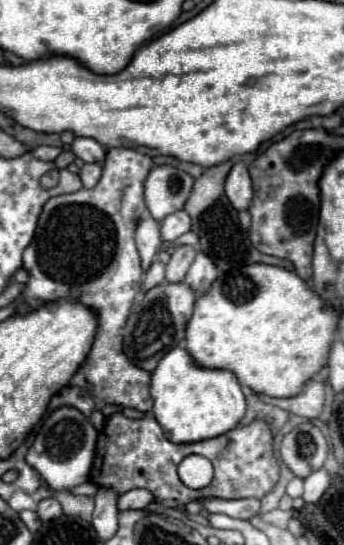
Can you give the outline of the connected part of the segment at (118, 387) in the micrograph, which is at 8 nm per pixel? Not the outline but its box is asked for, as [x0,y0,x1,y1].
[19,148,153,412]

